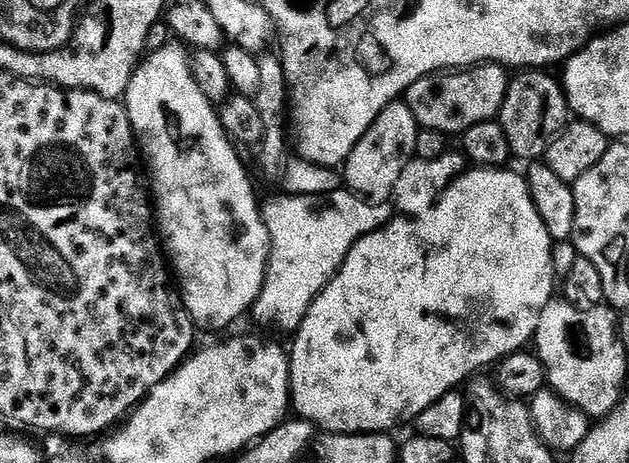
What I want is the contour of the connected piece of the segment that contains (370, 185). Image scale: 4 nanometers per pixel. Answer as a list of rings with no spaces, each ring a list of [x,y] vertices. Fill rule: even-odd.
[[[403,99],[393,100],[377,115],[343,165],[345,185],[352,193],[375,203],[387,203],[394,195],[397,179],[415,157],[420,129],[415,115]]]

